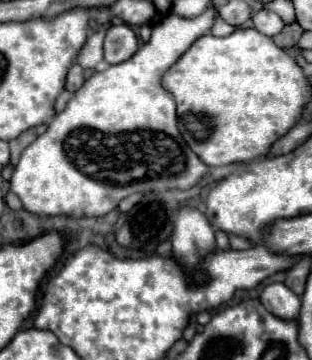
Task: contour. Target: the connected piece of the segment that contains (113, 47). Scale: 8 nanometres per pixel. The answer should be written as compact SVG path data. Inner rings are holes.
M113 25L105 35L105 61L115 65L127 61L139 49L139 39L129 25Z

